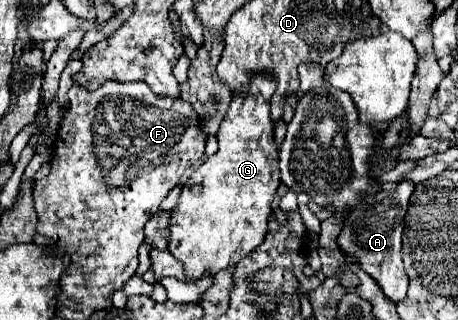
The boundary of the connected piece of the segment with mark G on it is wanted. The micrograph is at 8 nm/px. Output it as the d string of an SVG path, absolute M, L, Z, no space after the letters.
M261 73L249 81L247 95L231 99L217 131L219 151L191 175L171 211L167 251L181 261L185 277L191 281L235 267L267 235L271 199L279 187L279 153L269 117L275 85L271 75Z

